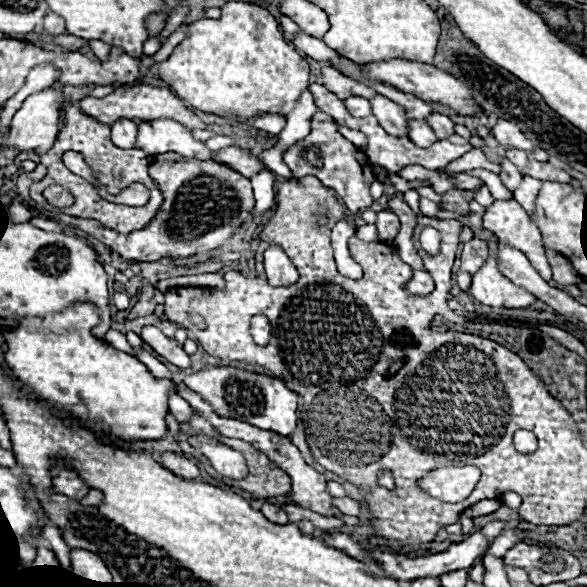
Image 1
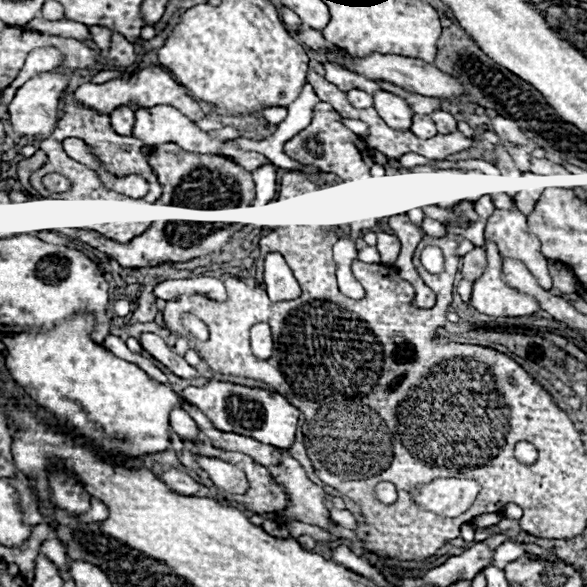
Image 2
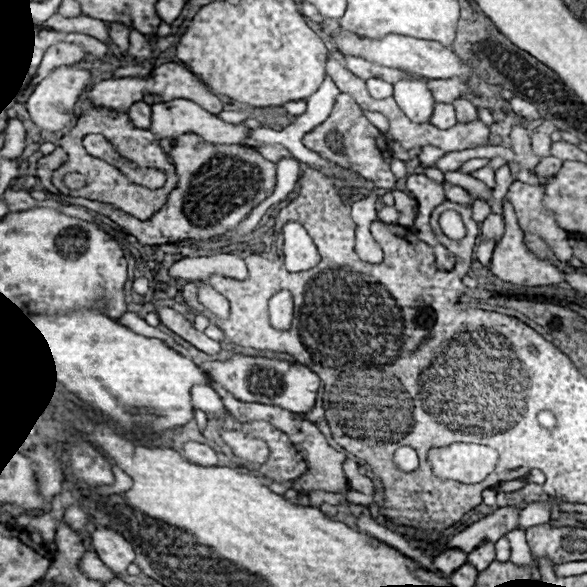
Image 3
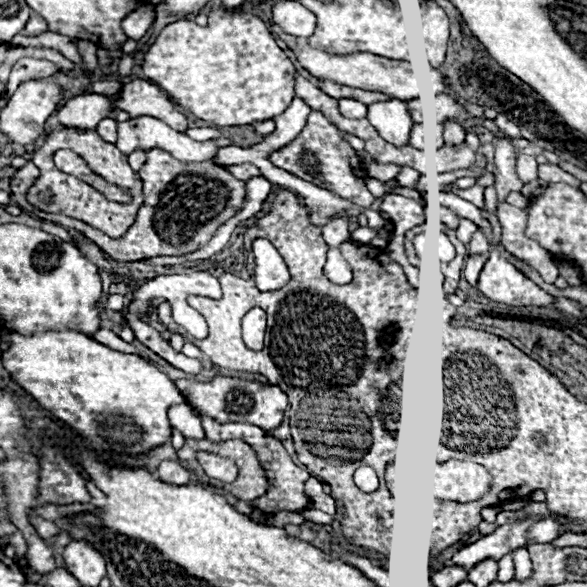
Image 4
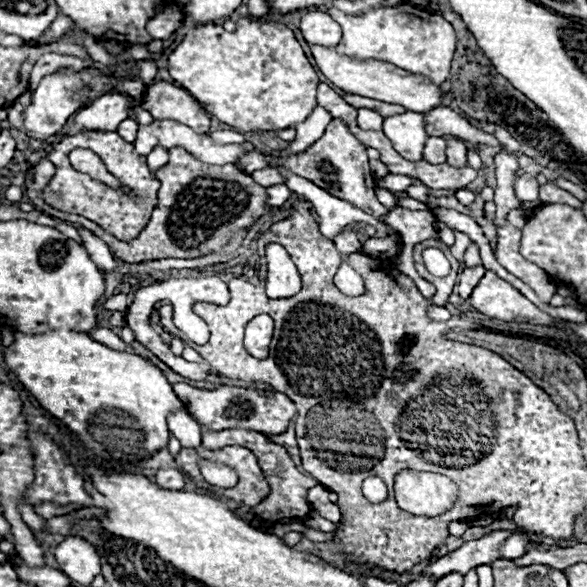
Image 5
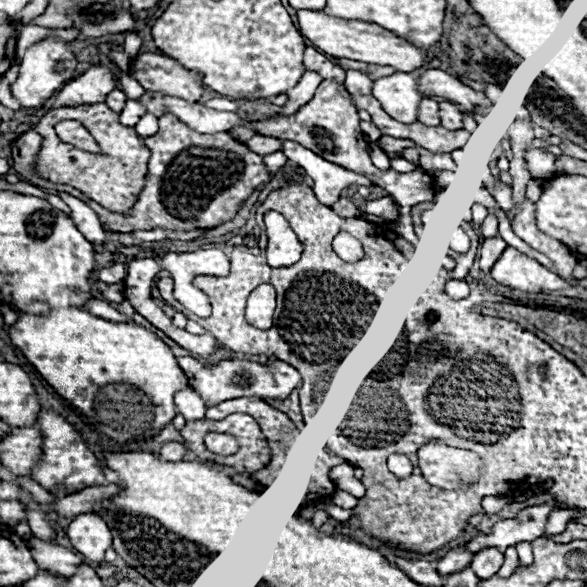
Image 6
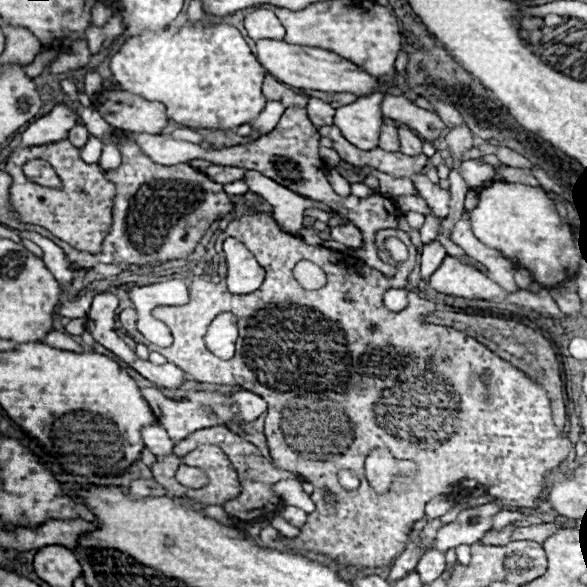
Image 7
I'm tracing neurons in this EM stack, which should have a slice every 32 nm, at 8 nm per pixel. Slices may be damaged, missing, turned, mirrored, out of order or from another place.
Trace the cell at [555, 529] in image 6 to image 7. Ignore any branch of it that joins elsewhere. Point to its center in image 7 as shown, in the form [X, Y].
[506, 518]

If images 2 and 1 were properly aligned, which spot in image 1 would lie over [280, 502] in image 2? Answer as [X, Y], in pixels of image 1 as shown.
[279, 488]

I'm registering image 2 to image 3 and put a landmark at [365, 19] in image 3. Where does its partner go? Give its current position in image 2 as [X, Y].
[348, 33]

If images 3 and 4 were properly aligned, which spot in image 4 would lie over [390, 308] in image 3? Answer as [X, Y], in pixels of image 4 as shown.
[353, 328]

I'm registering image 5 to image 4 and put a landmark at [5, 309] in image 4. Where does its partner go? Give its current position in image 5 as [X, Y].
[8, 305]

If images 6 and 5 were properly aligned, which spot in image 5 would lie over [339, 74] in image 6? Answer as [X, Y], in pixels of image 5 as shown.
[352, 111]

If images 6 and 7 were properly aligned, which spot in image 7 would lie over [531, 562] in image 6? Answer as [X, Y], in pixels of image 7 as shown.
[471, 565]

